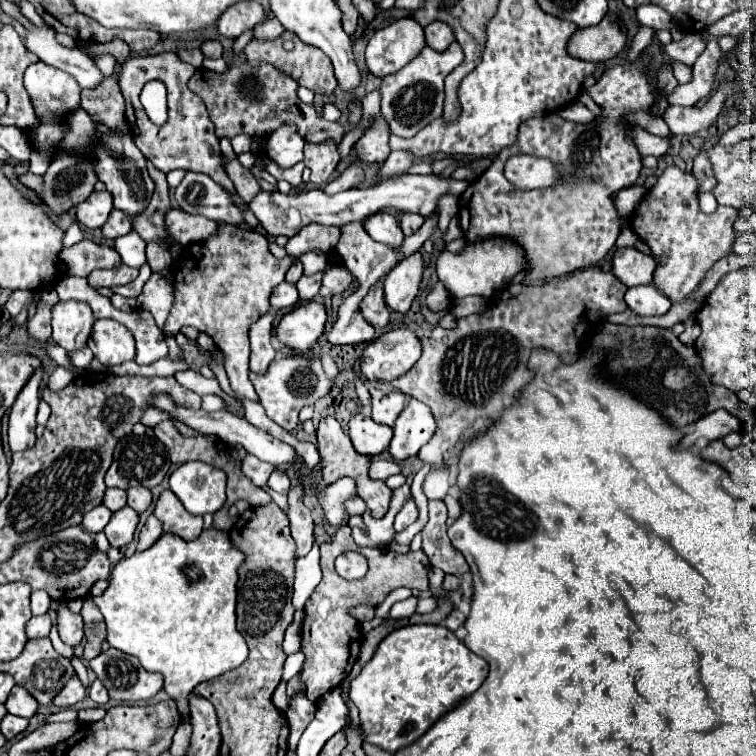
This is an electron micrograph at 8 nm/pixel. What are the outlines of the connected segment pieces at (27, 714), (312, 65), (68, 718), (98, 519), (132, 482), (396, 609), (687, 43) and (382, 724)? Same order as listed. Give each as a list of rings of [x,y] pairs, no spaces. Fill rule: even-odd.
[[[13,686],[11,696],[5,702],[7,712],[15,714],[15,716],[23,716],[23,718],[31,718],[37,710],[37,700],[23,688],[23,686]]]
[[[283,32],[277,40],[263,40],[263,42],[251,40],[245,46],[243,54],[249,62],[259,60],[259,62],[273,64],[275,68],[279,68],[281,72],[291,76],[299,86],[313,90],[315,94],[327,94],[329,96],[337,86],[337,78],[335,78],[334,68],[329,57],[318,48],[311,48],[311,46],[303,44],[293,32]]]
[[[67,708],[67,710],[61,710],[57,714],[51,714],[47,718],[47,724],[51,724],[51,722],[75,722],[75,720],[77,720],[77,712],[71,710],[71,708]]]
[[[101,504],[101,506],[97,506],[97,508],[93,508],[91,512],[85,514],[81,526],[83,526],[89,534],[97,534],[97,532],[101,532],[101,530],[105,528],[105,524],[109,522],[109,518],[111,518],[111,512]]]
[[[129,434],[125,436],[117,448],[115,448],[115,456],[113,456],[113,464],[105,474],[105,484],[111,488],[131,488],[131,486],[145,486],[145,488],[153,488],[157,486],[165,474],[169,472],[171,460],[167,456],[167,450],[163,448],[163,444],[157,438],[151,436],[135,436]]]
[[[409,596],[407,600],[401,600],[401,602],[393,604],[393,608],[391,608],[391,620],[399,620],[399,618],[407,618],[407,616],[415,614],[417,602],[419,602],[417,596]]]
[[[687,34],[681,42],[671,42],[664,46],[664,52],[669,54],[675,62],[683,62],[687,66],[693,66],[697,56],[705,50],[705,42],[697,34]]]
[[[415,624],[393,630],[377,648],[373,658],[363,666],[359,676],[351,680],[351,700],[359,710],[363,742],[375,744],[391,754],[419,740],[443,714],[453,710],[459,702],[479,690],[489,674],[489,664],[473,654],[451,630],[445,626]]]

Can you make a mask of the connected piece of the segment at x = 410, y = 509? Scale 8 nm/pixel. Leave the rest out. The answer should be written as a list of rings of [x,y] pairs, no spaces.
[[[411,498],[411,500],[401,508],[401,512],[399,512],[397,518],[395,518],[395,532],[405,530],[409,524],[413,524],[413,522],[417,520],[417,516],[419,516],[419,510],[417,510],[413,498]]]

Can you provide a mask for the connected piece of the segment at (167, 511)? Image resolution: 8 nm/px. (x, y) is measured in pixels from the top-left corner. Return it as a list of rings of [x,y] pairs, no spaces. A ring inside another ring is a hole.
[[[163,490],[155,502],[155,516],[163,522],[165,532],[173,532],[183,540],[195,540],[203,530],[203,518],[189,514],[171,490]]]

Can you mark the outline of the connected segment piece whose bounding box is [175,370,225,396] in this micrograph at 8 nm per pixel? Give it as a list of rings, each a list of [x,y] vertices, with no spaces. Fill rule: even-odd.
[[[195,370],[175,372],[175,380],[177,380],[181,386],[185,386],[185,388],[189,388],[189,390],[193,390],[193,392],[199,392],[201,396],[205,396],[205,394],[219,394],[219,396],[223,396],[223,394],[225,394],[225,392],[219,388],[219,384],[215,384],[215,380],[209,380],[209,378],[201,376],[201,374],[195,372]]]

